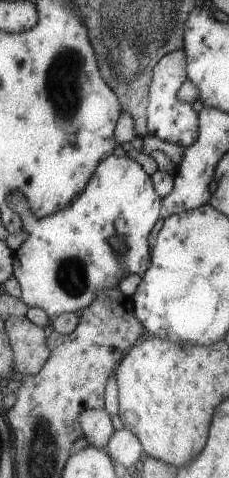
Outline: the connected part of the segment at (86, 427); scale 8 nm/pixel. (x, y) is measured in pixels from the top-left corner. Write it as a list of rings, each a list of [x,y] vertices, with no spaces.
[[[88,409],[79,415],[79,424],[88,446],[104,450],[114,433],[110,416],[102,410]]]

